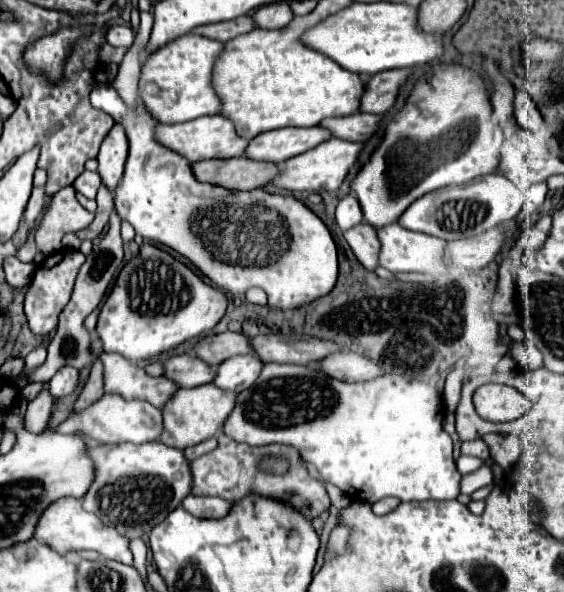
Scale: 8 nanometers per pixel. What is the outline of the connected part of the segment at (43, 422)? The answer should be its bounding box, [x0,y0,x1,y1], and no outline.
[25,389,53,433]

